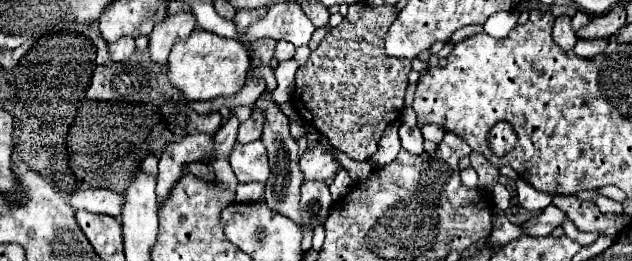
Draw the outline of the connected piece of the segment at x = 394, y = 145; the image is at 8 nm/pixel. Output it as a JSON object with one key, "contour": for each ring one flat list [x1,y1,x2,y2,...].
{"contour":[[390,124,388,128,386,128,386,132,384,132,384,136,380,138,380,144,378,144,378,150,376,150,376,154,370,158,370,162,374,164,374,168,380,168,380,166,384,166,384,164,390,164,394,158,396,158,396,154,400,152,400,138,398,138,398,128,396,128,396,124]]}

